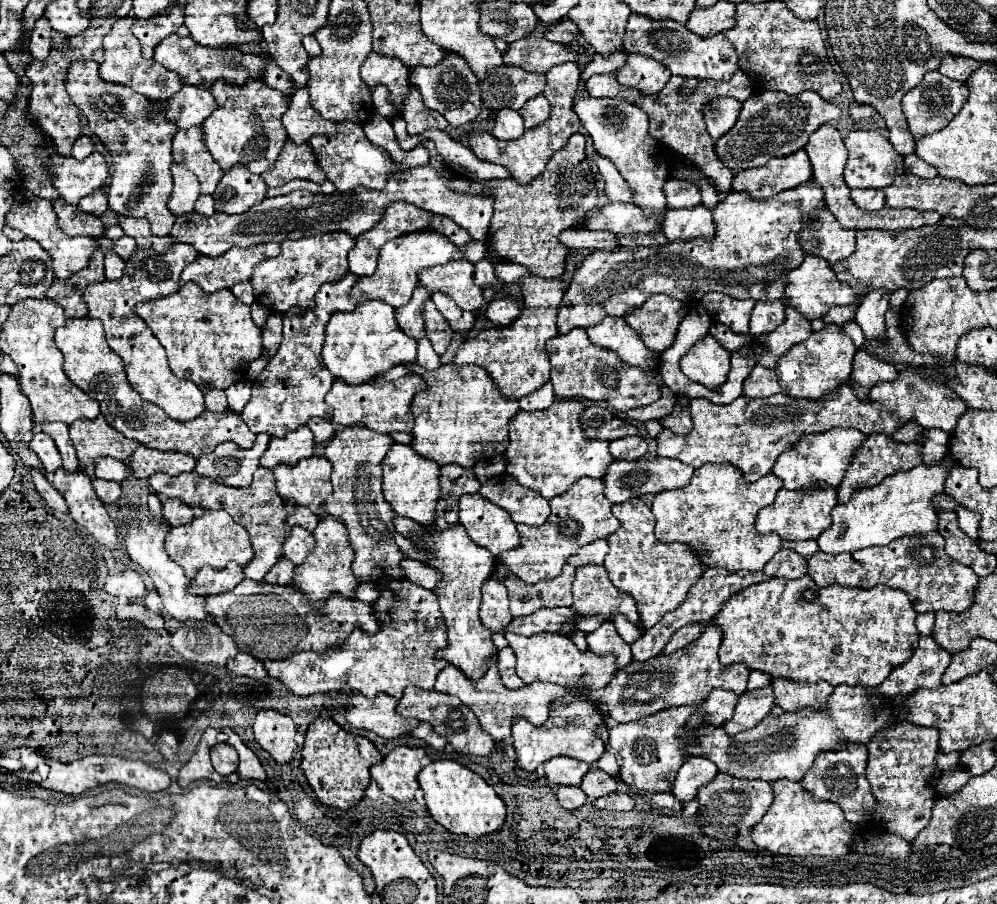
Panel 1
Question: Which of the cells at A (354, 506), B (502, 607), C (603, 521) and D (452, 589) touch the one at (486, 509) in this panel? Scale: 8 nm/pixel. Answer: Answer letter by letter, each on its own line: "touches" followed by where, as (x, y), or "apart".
A: apart
B: apart
C: touches (517, 546)
D: touches (476, 542)

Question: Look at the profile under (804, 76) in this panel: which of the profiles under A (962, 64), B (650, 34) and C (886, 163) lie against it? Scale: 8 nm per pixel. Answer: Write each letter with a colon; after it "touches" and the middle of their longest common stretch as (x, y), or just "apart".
A: apart
B: touches (732, 48)
C: apart

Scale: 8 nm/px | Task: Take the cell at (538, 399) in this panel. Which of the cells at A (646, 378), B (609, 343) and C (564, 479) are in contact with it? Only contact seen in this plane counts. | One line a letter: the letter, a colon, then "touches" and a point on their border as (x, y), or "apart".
A: touches (553, 388)
B: apart
C: touches (537, 410)

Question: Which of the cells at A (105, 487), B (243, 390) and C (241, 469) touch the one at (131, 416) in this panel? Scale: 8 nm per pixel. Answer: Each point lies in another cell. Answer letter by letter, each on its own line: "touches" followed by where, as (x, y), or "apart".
A: apart
B: touches (234, 411)
C: touches (233, 443)

